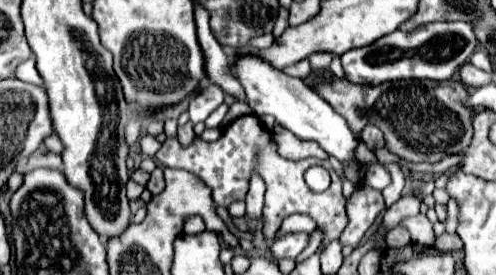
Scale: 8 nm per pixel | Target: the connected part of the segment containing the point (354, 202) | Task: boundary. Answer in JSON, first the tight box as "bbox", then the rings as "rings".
{"bbox":[341,185,385,249],"rings":[[[361,185],[349,199],[347,199],[347,215],[349,225],[341,235],[341,245],[351,245],[353,249],[361,245],[367,229],[373,225],[375,217],[385,209],[381,191],[373,191],[367,185]]]}

